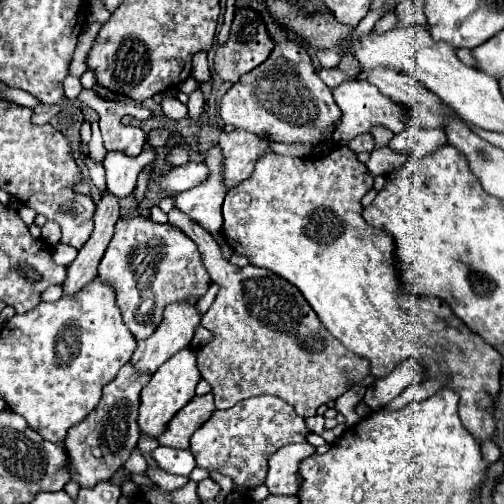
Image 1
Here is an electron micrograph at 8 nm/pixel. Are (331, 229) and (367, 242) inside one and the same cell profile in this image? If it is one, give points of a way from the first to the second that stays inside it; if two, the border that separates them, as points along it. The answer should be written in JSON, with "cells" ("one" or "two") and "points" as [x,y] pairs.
{"cells":"one","points":[[348,229],[353,244]]}

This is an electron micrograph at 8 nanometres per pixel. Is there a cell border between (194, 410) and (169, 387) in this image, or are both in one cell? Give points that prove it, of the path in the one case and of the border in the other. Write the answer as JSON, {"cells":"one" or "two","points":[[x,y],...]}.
{"cells":"two","points":[[157,439],[164,434],[170,420],[198,394]]}

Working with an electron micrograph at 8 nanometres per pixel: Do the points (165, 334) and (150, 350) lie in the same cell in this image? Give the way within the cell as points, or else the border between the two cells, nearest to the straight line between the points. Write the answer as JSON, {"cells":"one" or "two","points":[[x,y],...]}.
{"cells":"one","points":[[150,347]]}

